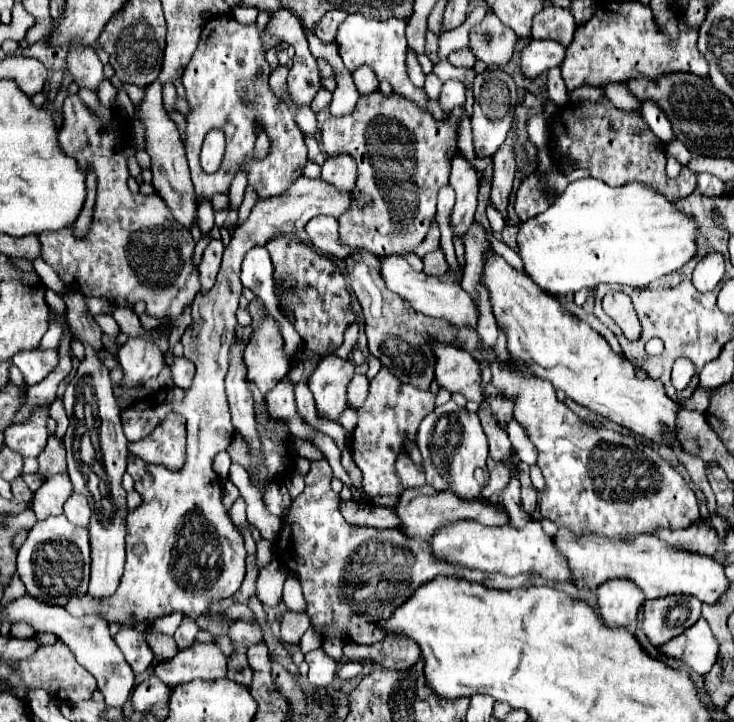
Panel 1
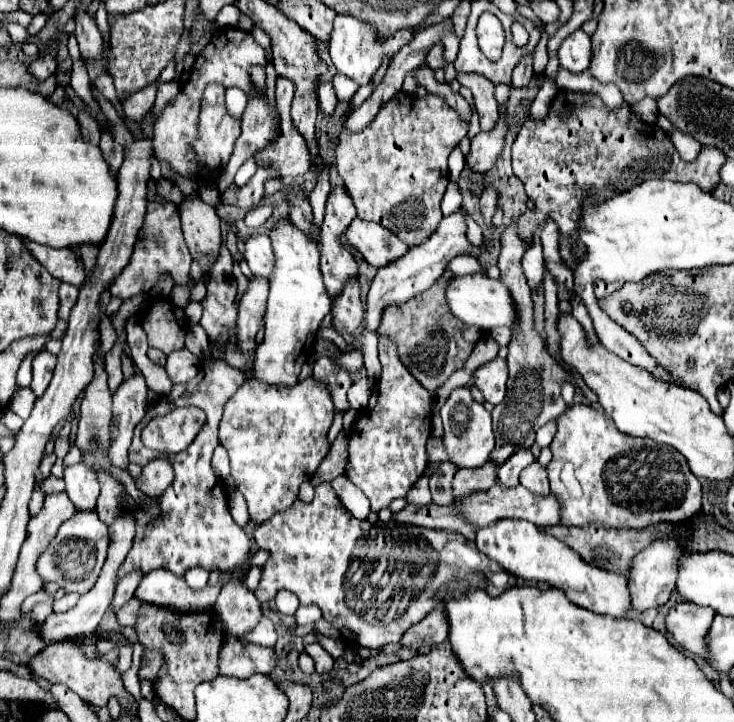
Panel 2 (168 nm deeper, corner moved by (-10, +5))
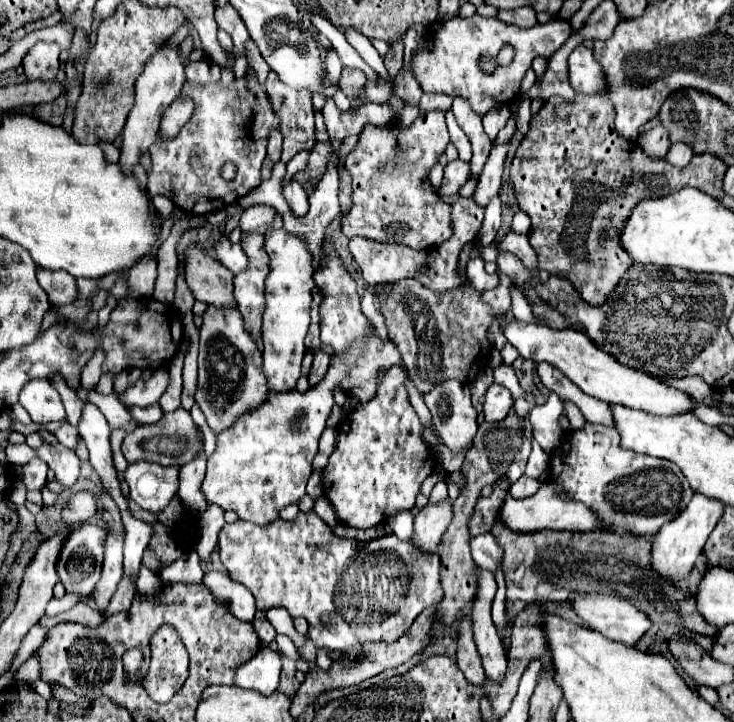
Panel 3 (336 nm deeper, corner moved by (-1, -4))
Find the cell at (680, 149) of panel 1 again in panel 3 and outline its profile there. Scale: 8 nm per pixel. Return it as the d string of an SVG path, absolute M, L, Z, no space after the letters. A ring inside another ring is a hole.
M671 144L671 150L667 152L667 162L677 168L687 166L691 158L693 158L693 150L687 144Z

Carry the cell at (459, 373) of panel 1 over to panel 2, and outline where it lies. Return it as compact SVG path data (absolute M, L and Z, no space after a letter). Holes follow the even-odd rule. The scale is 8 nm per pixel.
M500 357L482 365L482 369L474 373L476 387L484 393L486 401L490 401L492 405L498 405L504 401L506 379L508 379L508 367L506 367L506 361Z

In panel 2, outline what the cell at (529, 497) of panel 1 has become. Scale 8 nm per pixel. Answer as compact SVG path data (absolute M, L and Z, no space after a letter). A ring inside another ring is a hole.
M538 461L528 465L524 469L524 473L520 473L520 483L530 489L536 495L548 495L550 493L550 485L548 485L548 475L546 475L546 467L542 467Z

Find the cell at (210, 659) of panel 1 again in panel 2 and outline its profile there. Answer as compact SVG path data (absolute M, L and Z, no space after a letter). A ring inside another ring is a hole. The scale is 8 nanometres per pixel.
M228 637L220 651L220 675L246 679L254 673L270 675L278 663L274 649L258 647L252 643L240 643L236 637Z

